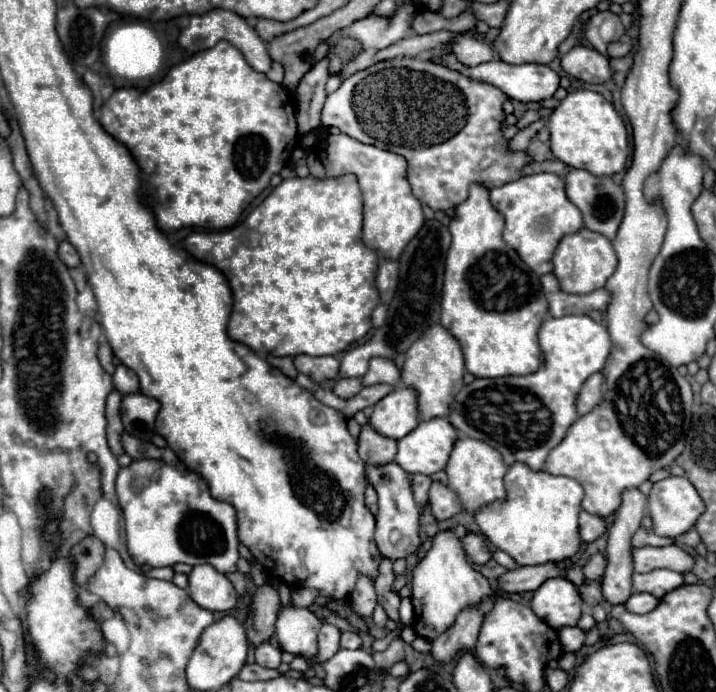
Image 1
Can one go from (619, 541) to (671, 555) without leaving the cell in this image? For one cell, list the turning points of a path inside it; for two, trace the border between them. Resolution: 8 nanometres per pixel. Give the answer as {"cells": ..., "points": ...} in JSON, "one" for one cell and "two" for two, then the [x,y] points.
{"cells":"two","points":[[633,547],[631,551],[631,557],[635,573]]}

